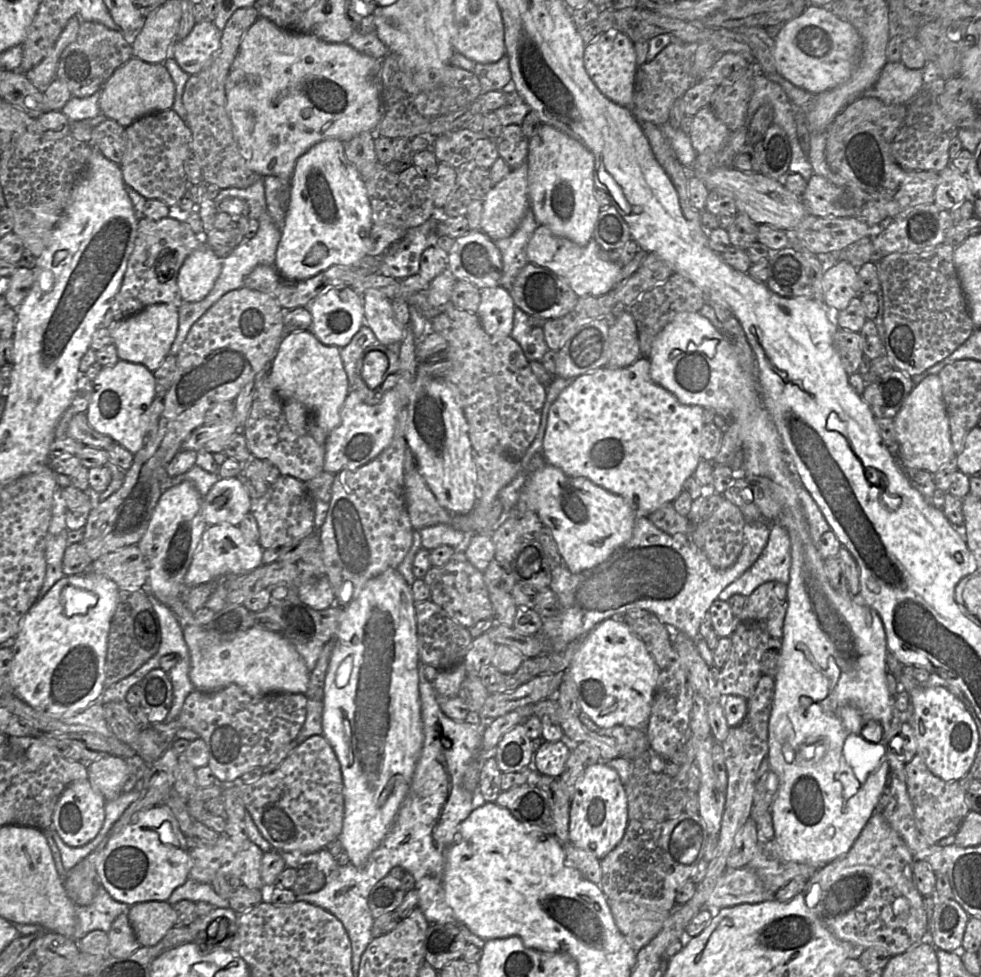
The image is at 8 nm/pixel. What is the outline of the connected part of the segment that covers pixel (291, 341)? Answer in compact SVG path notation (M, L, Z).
M309 330L285 334L269 368L270 381L281 398L304 405L328 435L340 424L340 411L349 392L340 349L322 344Z

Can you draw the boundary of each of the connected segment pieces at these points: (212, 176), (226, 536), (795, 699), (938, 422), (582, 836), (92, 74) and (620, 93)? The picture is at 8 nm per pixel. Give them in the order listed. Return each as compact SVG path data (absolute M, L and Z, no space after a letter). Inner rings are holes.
M255 6L237 9L222 30L220 47L210 64L187 80L182 103L187 114L187 126L191 132L191 148L197 156L203 182L214 184L220 189L245 189L260 178L251 171L242 157L233 134L231 120L226 111L225 83L230 67L237 55L242 38L259 18Z
M214 524L204 531L199 547L184 577L185 588L226 579L250 572L262 564L264 549L259 543L248 543L238 525Z
M684 312L684 313L680 313L678 314L669 324L667 324L663 330L657 335L657 337L655 338L653 344L652 344L652 348L651 348L651 352L650 355L648 357L649 361L650 361L650 376L651 379L658 385L660 385L661 387L663 387L664 389L666 389L667 391L669 391L672 395L674 395L676 397L676 399L685 405L695 405L695 406L700 406L704 409L706 408L710 408L713 411L715 411L715 413L721 417L724 417L727 420L727 424L728 421L731 420L731 418L734 416L735 419L737 419L738 421L740 421L741 424L743 424L743 444L742 444L742 450L743 450L743 463L742 463L742 468L740 470L736 470L736 474L739 477L744 477L746 481L749 482L749 484L751 485L755 498L756 498L756 505L760 510L760 513L763 516L763 519L769 523L769 524L779 524L780 526L782 526L788 533L789 535L789 539L790 539L790 545L791 545L791 567L790 567L790 581L787 585L787 603L788 603L788 609L786 612L786 616L784 619L784 626L783 626L783 637L782 637L782 652L780 655L780 658L778 660L778 670L777 673L774 677L775 680L775 694L774 694L774 700L773 700L773 705L772 705L772 711L771 711L771 716L769 719L769 752L768 752L768 758L769 758L769 762L770 762L770 770L774 771L777 776L778 776L778 780L779 780L779 786L778 786L778 791L777 793L774 795L774 800L773 800L773 804L771 806L771 813L773 816L773 825L774 825L774 831L775 831L775 837L774 840L776 842L776 844L778 845L779 851L780 851L780 855L781 857L788 862L797 862L797 863L802 863L802 864L808 864L808 865L812 865L815 867L822 867L826 864L829 864L831 862L833 862L834 860L842 857L843 855L845 855L853 846L854 842L856 841L856 839L859 837L860 833L862 832L863 828L865 827L865 825L867 824L868 820L870 819L870 817L873 815L873 813L875 813L875 807L878 803L879 797L883 791L883 788L889 778L889 764L888 764L888 759L887 756L884 754L881 756L881 759L879 760L879 762L877 763L877 765L875 766L874 770L872 770L871 772L869 772L867 774L867 772L864 774L864 777L862 779L858 779L856 778L853 769L846 763L845 758L843 756L843 745L844 742L847 738L847 736L849 735L849 733L846 731L846 729L843 726L842 720L840 718L840 710L843 706L845 705L851 705L855 708L857 708L864 720L866 725L865 726L869 726L869 722L876 722L880 727L881 727L881 734L886 735L888 734L889 730L890 730L890 724L891 724L891 720L893 717L893 697L889 694L888 689L887 689L887 685L886 685L886 680L885 680L885 675L886 675L886 671L887 671L887 663L886 663L886 658L887 658L887 641L886 641L886 636L885 636L885 631L884 631L884 627L883 627L883 623L882 620L880 618L880 616L878 615L878 613L872 609L871 607L869 607L867 604L865 604L864 602L862 602L860 599L858 599L857 597L852 597L852 596L843 596L841 594L839 594L838 592L836 592L832 586L830 585L828 578L826 576L825 573L825 569L824 569L824 559L820 556L818 549L816 547L816 545L813 543L811 536L810 536L810 532L809 532L809 525L803 510L803 507L801 505L798 493L797 493L797 483L796 483L796 470L794 465L791 462L791 458L789 457L789 454L786 452L781 436L776 428L776 425L774 424L768 410L765 408L765 406L763 405L762 402L762 397L760 394L760 390L759 390L759 383L758 383L758 377L757 377L757 364L756 364L756 375L751 373L751 372L747 372L746 370L744 370L741 365L739 364L737 357L735 355L735 352L733 351L733 349L731 348L731 346L728 344L728 342L723 338L723 336L713 327L713 325L710 323L710 321L708 319L706 319L705 317L701 316L699 312ZM815 742L824 742L825 746L826 746L826 752L824 754L824 756L818 760L818 761L814 761L814 759L810 759L807 760L805 758L803 758L803 751L802 750L802 746L805 744L815 744Z
M938 375L926 377L907 397L894 418L899 461L905 469L919 469L936 474L948 463L955 461L949 427L949 418L945 409L942 384Z
M603 761L586 767L576 782L571 800L570 842L601 860L620 843L628 822L627 795L617 771Z
M81 21L77 38L64 49L59 58L56 77L66 84L72 96L86 98L100 91L114 71L131 58L131 43L125 39L121 31L109 29L99 22Z
M609 30L601 33L584 50L585 69L603 95L614 103L632 111L637 72L634 42L624 33Z

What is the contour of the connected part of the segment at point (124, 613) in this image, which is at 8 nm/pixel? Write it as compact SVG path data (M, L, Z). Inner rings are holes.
M120 590L108 637L105 688L134 673L157 653L160 644L160 620L145 590Z

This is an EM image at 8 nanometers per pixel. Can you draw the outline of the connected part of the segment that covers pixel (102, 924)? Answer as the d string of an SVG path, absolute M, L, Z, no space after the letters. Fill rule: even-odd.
M99 885L97 893L90 905L76 906L77 924L73 939L77 942L94 930L108 932L114 920L123 913L128 913L130 907L114 900L109 893Z

